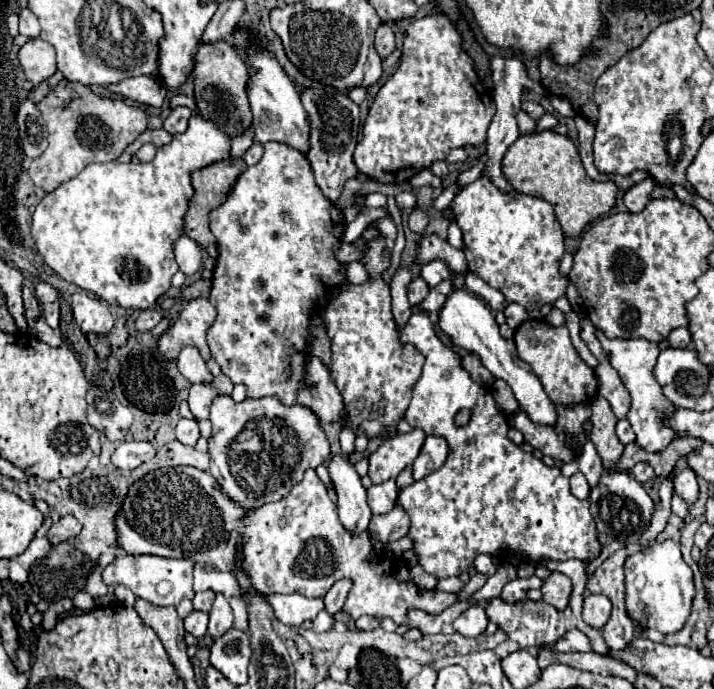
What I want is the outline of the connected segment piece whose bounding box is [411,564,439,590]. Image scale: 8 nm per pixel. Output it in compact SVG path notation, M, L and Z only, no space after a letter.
M419 564L411 568L411 578L415 580L415 584L417 584L419 588L427 588L427 590L433 590L433 588L435 588L435 584L439 582L435 576L431 576L431 574L423 572L423 568L421 568Z

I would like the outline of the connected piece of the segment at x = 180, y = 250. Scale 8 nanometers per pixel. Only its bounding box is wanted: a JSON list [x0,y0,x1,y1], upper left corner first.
[173,236,203,276]

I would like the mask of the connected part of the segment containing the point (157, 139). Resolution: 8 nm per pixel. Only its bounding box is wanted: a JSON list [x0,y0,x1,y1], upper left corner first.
[125,128,171,154]

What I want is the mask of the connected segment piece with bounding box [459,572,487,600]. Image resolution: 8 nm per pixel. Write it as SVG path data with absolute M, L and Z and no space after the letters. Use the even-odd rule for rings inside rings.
M477 572L475 576L471 576L471 580L467 582L467 586L465 586L465 590L461 590L459 592L459 600L467 600L471 594L475 594L483 584L487 582L487 576L485 574L481 574L481 572Z

